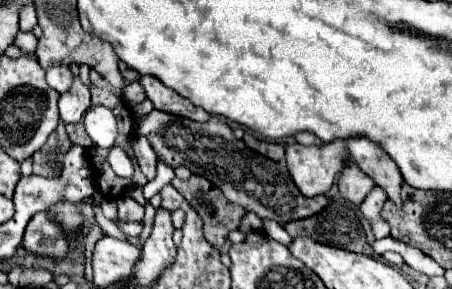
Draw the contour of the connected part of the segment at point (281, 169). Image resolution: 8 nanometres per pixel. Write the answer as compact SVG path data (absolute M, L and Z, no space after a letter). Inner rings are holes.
M151 111L149 115L139 117L137 133L149 139L155 153L163 157L167 165L185 165L191 169L191 173L207 177L225 193L231 203L253 211L259 219L271 219L279 225L285 225L289 221L317 215L319 211L323 211L323 207L331 203L325 195L313 199L299 195L299 189L289 177L285 161L275 163L267 157L261 157L259 153L253 153L243 141L235 141L233 131L217 117L211 117L207 123L197 123L177 115Z

